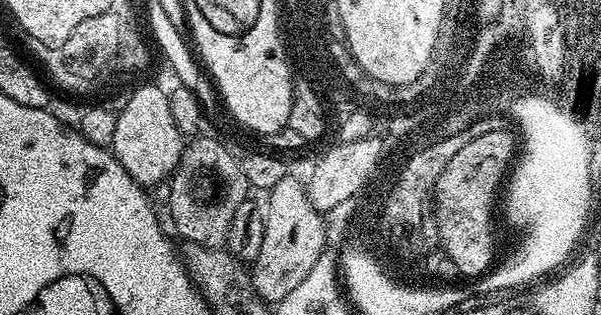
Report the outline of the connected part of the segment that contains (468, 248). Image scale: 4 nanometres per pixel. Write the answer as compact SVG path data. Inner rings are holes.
M489 129L478 137L470 136L444 168L431 194L431 205L435 215L439 215L439 235L446 238L457 265L472 273L475 279L489 273L495 261L493 204L496 201L498 204L499 194L515 161L515 137L512 135L505 129Z

